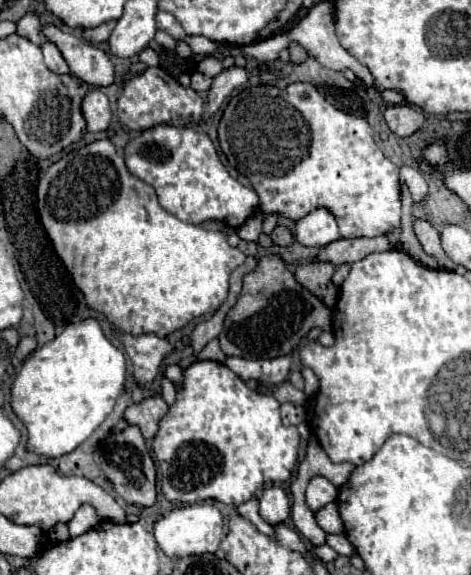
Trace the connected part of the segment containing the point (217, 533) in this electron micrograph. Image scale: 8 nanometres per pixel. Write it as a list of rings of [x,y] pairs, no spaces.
[[[193,504],[175,508],[155,524],[155,540],[167,556],[181,558],[185,554],[215,552],[223,538],[223,514],[213,504]]]

